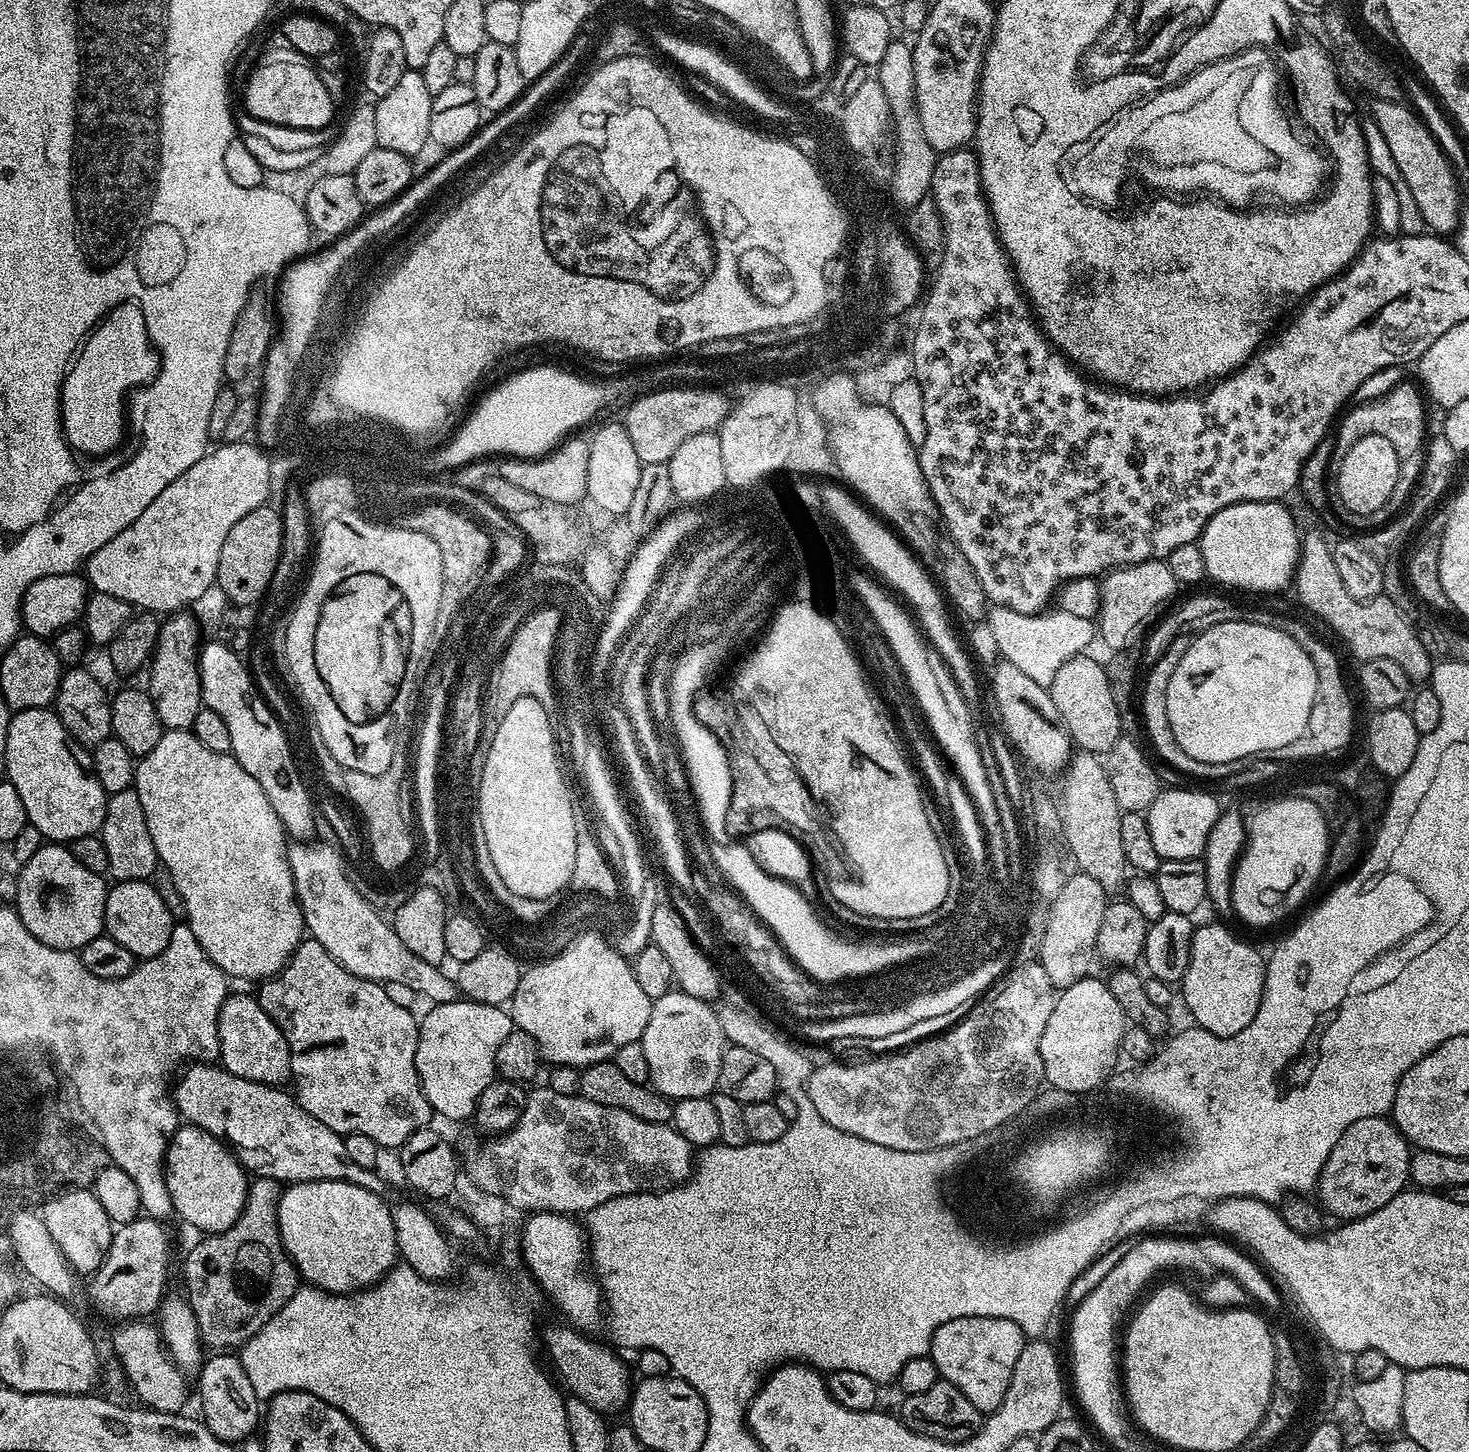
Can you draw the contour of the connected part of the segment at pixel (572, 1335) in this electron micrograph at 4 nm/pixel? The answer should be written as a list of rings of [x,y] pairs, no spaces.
[[[548,1325],[542,1332],[542,1340],[567,1391],[605,1414],[625,1409],[631,1400],[632,1377],[621,1358],[612,1352],[614,1350],[609,1345],[606,1347],[592,1340],[594,1338],[584,1335],[579,1329],[563,1327]]]

